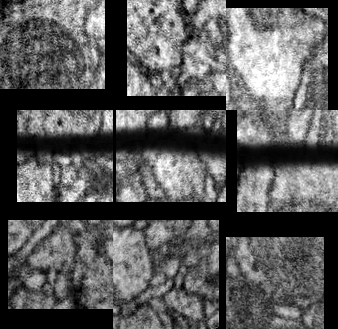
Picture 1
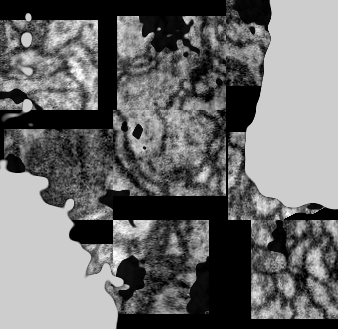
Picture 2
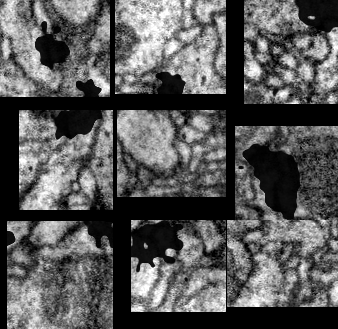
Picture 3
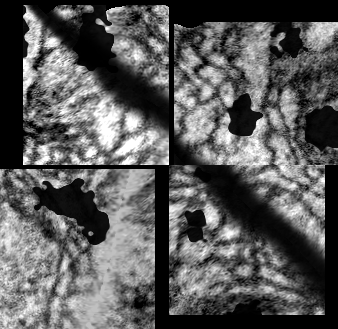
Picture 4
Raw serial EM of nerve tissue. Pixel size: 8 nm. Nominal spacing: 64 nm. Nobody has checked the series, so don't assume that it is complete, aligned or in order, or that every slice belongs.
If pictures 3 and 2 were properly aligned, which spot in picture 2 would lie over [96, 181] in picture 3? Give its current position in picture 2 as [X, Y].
[200, 26]

